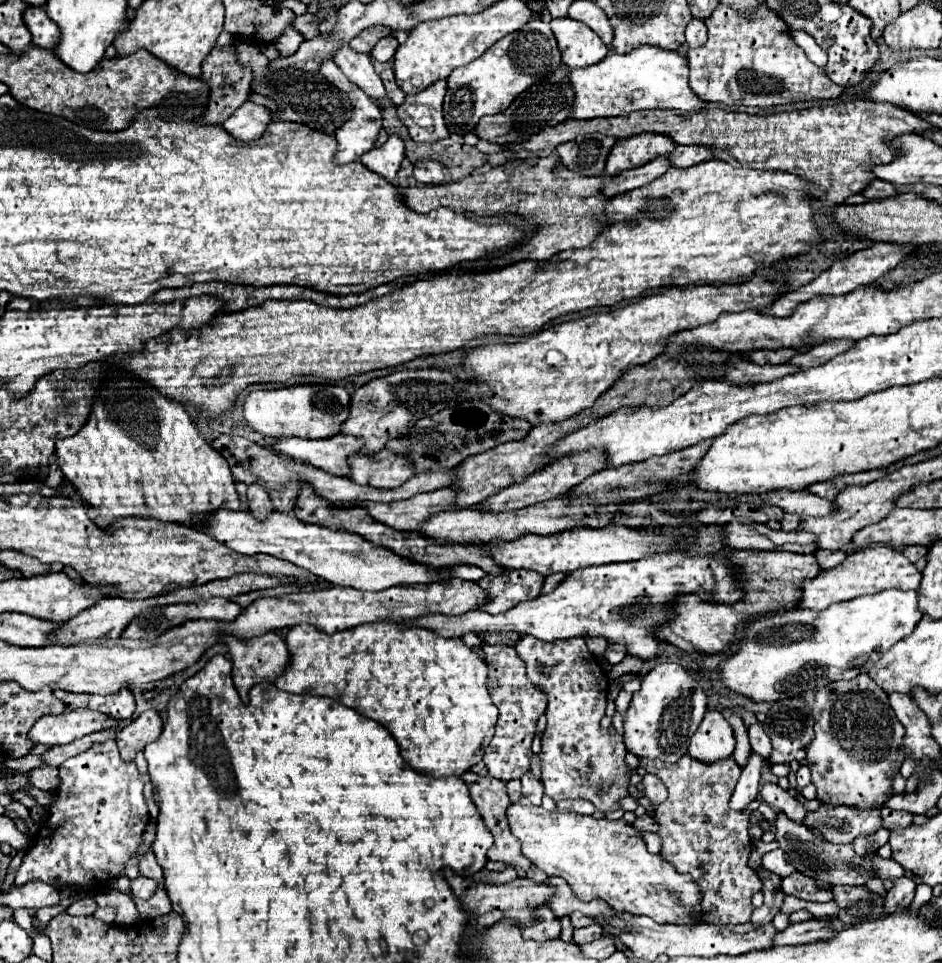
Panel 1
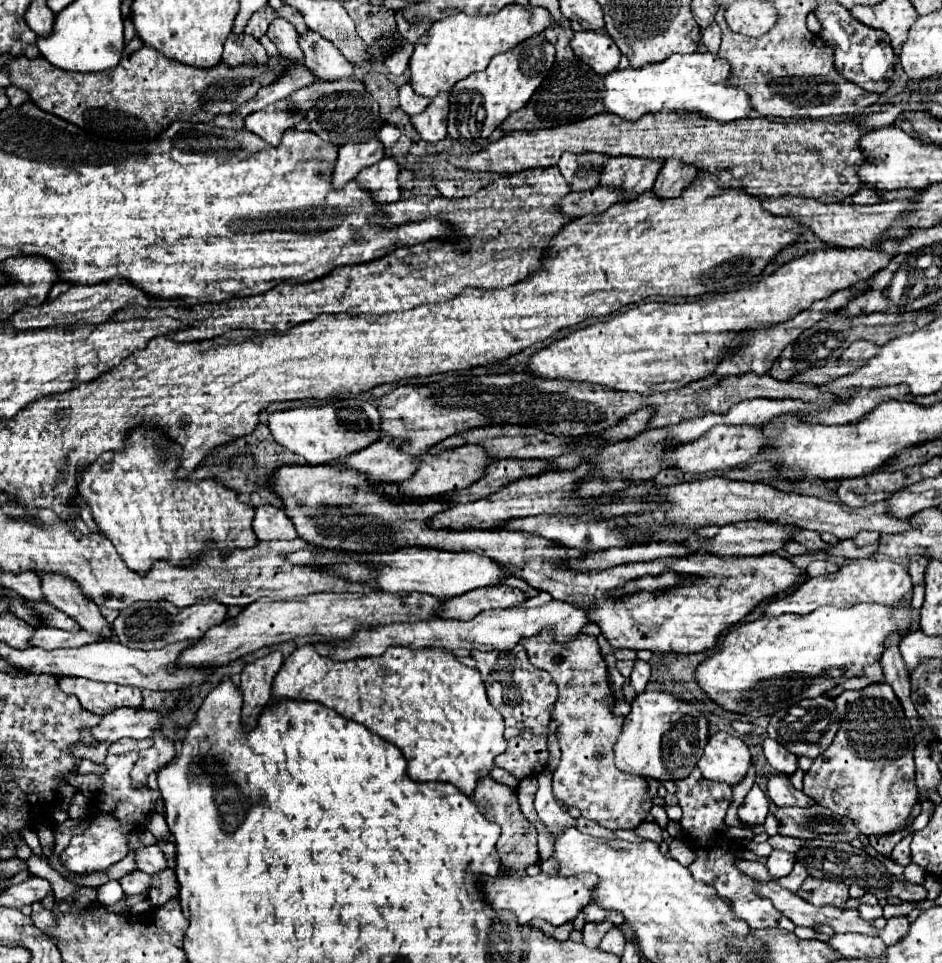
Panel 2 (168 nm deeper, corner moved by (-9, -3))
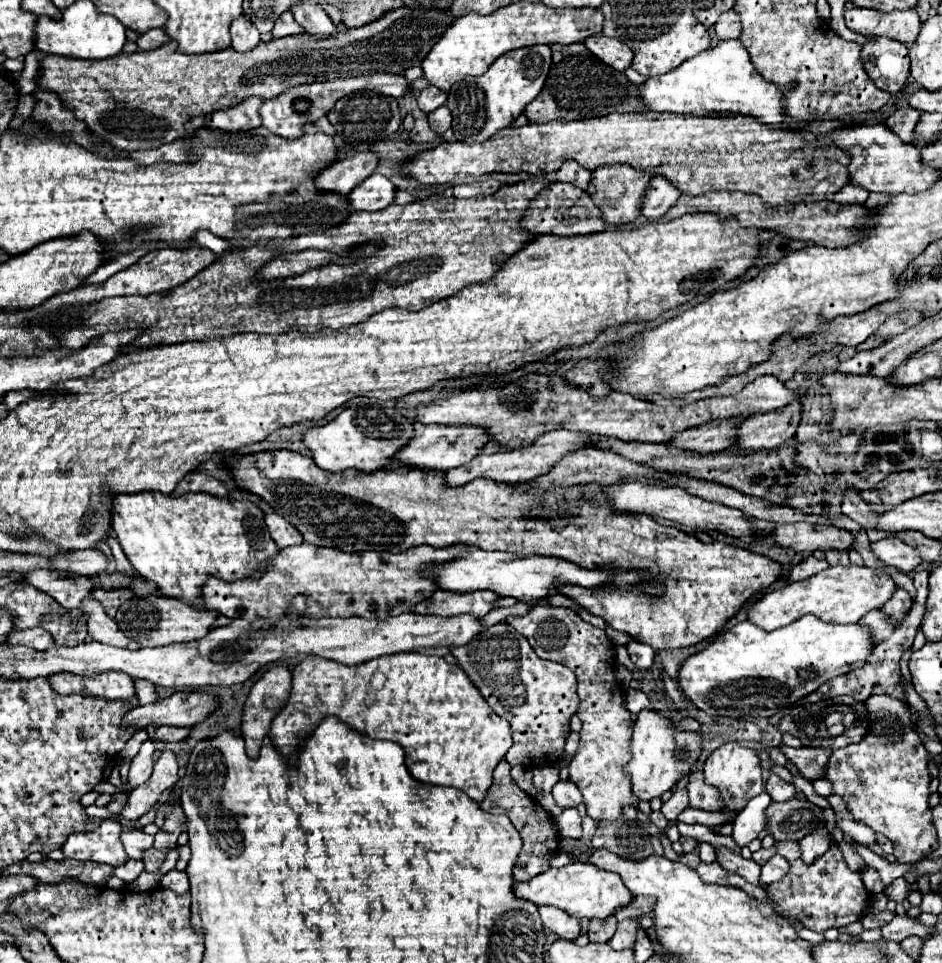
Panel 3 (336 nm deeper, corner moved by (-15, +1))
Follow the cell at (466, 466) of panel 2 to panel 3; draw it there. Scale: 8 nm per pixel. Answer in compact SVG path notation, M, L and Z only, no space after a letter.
M548 431L544 435L540 435L532 445L526 447L514 447L512 451L506 453L492 453L492 455L476 455L476 459L472 459L466 465L448 469L444 473L446 485L448 487L460 487L466 485L474 479L492 479L498 483L518 483L524 479L532 479L534 475L540 475L540 471L548 471L548 467L552 467L552 463L556 463L556 459L560 459L560 455L566 455L568 451L576 449L576 443L580 443L580 439L588 439L586 433L570 433L570 431Z

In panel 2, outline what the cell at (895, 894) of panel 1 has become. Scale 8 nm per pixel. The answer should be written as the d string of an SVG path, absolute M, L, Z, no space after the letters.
M892 917L886 927L880 931L880 939L886 945L894 945L896 941L902 941L902 937L906 937L906 931L910 929L910 923L906 917Z

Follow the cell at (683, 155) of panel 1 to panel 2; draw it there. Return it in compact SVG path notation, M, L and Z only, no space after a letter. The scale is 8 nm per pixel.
M668 159L664 161L654 189L652 193L656 197L678 197L682 193L682 189L686 189L690 185L690 179L694 179L694 175L698 173L696 167L684 167L682 163L678 163L678 159Z

